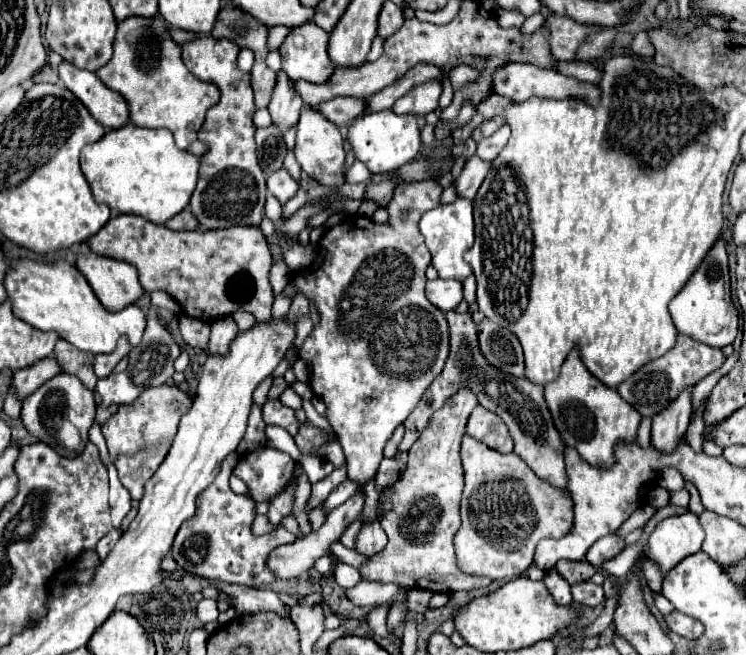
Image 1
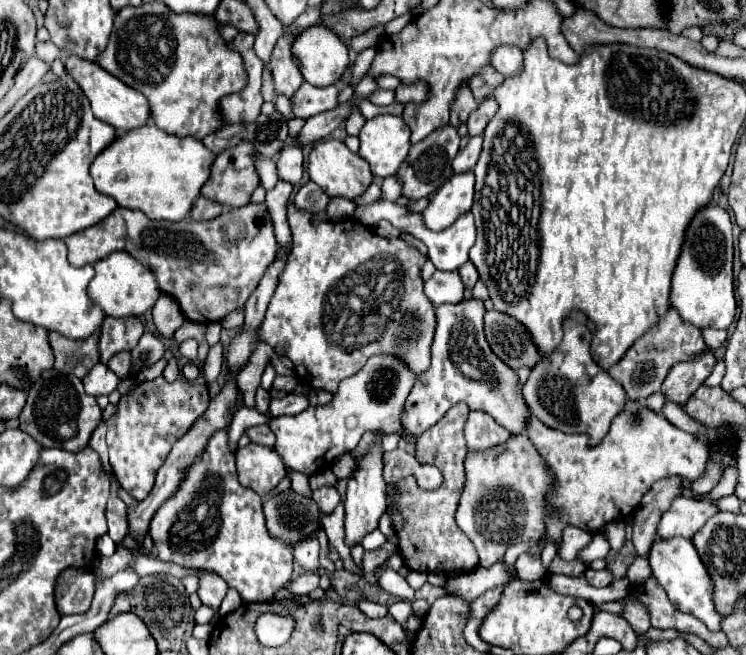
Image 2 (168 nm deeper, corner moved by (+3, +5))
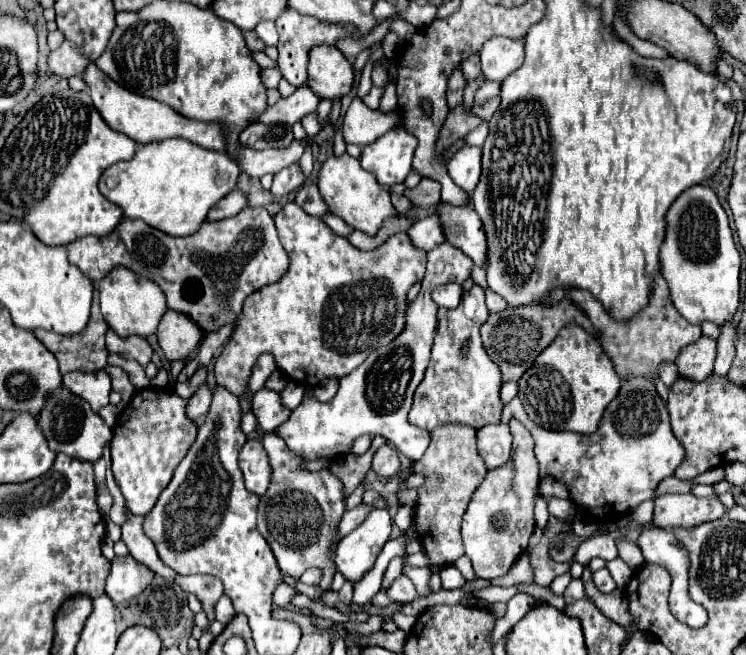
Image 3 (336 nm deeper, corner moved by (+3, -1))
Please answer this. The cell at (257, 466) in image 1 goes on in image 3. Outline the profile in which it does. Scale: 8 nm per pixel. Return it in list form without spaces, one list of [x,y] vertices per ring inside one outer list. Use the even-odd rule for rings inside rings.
[[[247,440],[240,450],[240,470],[246,480],[246,488],[262,496],[270,484],[270,464],[260,440]]]

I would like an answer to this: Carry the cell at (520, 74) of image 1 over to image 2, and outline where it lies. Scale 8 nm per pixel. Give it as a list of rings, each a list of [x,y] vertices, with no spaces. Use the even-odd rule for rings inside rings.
[[[500,46],[492,54],[494,70],[498,70],[506,78],[520,74],[522,60],[524,60],[524,54],[516,46]]]

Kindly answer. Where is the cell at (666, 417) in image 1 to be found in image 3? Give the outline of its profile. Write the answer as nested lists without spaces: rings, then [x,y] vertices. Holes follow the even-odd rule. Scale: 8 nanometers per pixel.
[[[700,336],[696,344],[690,344],[676,358],[678,372],[692,380],[706,380],[712,374],[716,358],[716,340],[708,336]]]

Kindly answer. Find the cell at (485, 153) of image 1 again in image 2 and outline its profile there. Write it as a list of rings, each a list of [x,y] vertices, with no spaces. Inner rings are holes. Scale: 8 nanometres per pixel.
[[[472,136],[468,146],[464,150],[458,152],[458,156],[454,158],[454,172],[466,172],[466,170],[472,170],[478,162],[478,156],[482,152],[482,136]]]

